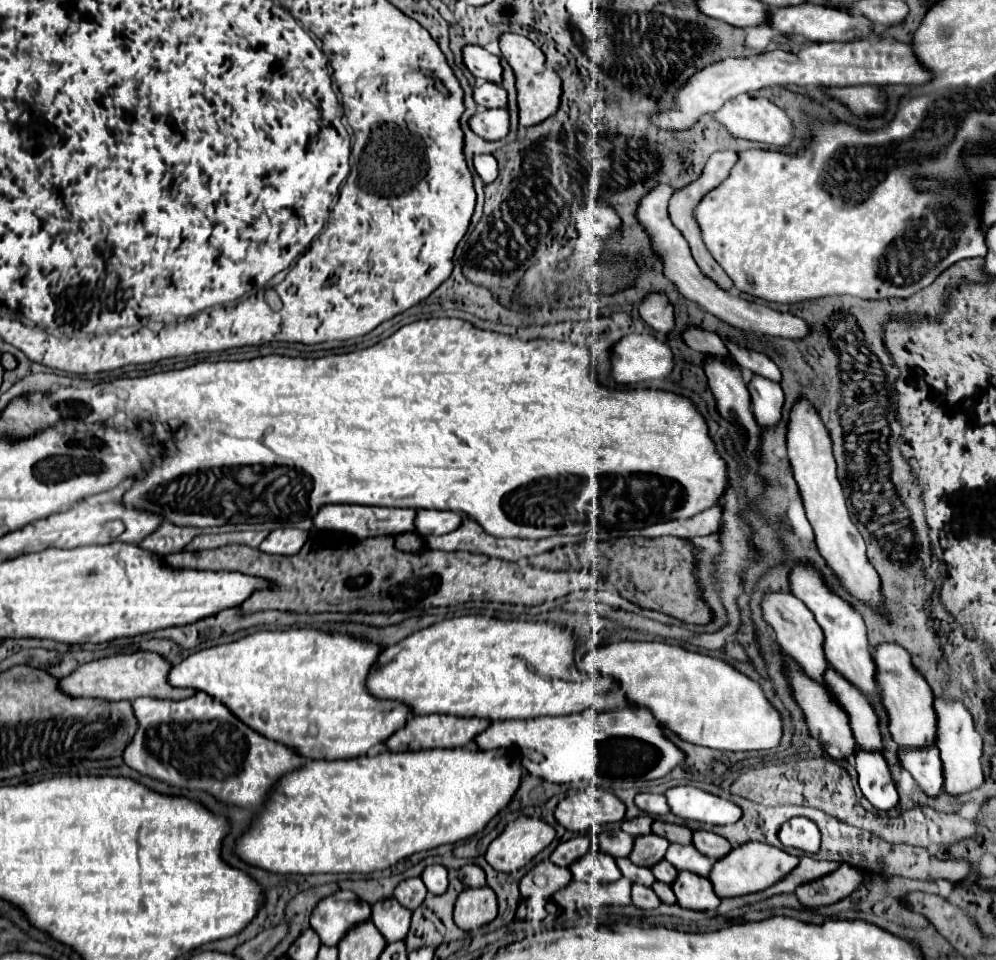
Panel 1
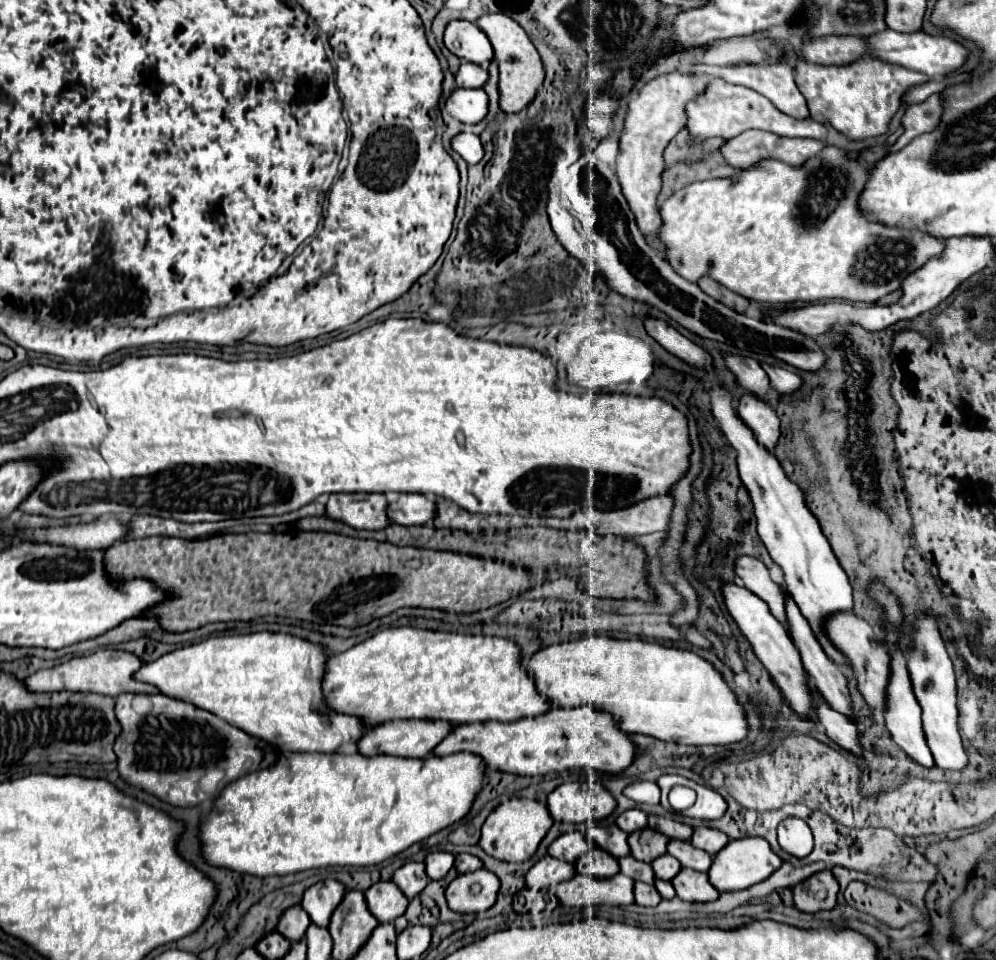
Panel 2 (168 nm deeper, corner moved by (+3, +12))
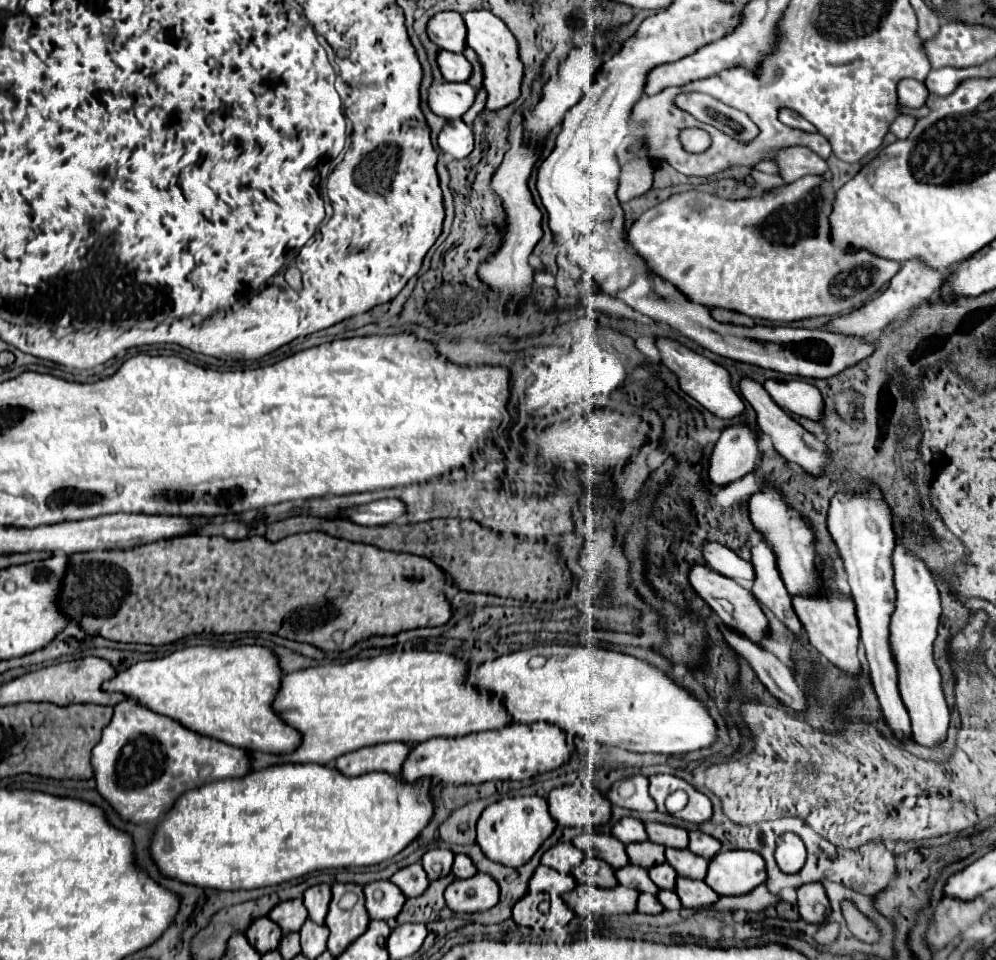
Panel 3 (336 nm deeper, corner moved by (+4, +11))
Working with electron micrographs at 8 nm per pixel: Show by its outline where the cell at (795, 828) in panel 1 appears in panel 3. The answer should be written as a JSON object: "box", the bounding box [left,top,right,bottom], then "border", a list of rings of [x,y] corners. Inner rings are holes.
{"box":[776,834,806,874],"border":[[[784,834],[776,840],[776,864],[786,874],[796,874],[806,862],[804,842],[796,834]]]}

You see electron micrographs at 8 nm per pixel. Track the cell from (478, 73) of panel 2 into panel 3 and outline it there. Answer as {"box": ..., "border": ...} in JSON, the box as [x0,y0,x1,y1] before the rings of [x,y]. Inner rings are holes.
{"box":[438,50,472,82],"border":[[[438,50],[438,68],[448,82],[466,82],[472,74],[470,62],[462,54],[454,54],[448,50]]]}

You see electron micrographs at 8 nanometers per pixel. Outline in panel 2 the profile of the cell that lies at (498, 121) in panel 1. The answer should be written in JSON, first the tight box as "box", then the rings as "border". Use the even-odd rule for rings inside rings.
{"box":[445,89,489,125],"border":[[[455,89],[445,101],[445,109],[457,121],[475,125],[485,119],[489,111],[489,97],[483,89]]]}

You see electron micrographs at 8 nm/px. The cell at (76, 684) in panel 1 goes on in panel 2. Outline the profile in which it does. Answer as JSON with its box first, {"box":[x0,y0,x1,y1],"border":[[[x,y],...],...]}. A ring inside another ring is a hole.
{"box":[25,649,159,697],"border":[[[101,649],[87,657],[73,657],[67,663],[55,665],[51,669],[41,669],[25,679],[25,685],[35,693],[51,693],[51,691],[85,691],[85,693],[101,693],[109,697],[117,697],[121,693],[159,693],[155,685],[141,683],[135,679],[137,669],[143,661],[129,651],[119,649]]]}

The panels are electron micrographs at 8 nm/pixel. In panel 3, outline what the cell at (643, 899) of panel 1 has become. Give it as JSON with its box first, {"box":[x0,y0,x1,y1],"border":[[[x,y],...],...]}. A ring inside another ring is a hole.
{"box":[638,894,664,914],"border":[[[640,894],[640,898],[638,898],[638,912],[642,912],[642,914],[660,914],[660,912],[664,912],[664,906],[660,906],[656,896]]]}

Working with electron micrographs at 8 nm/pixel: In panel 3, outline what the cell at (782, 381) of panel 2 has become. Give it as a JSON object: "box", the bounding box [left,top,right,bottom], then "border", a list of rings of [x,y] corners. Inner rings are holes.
{"box":[764,380,824,422],"border":[[[768,380],[764,388],[782,410],[804,416],[812,422],[824,418],[824,400],[816,386],[804,380]]]}

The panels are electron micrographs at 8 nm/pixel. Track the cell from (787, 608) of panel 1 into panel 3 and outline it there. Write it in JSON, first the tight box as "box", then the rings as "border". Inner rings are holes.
{"box":[704,542,754,580],"border":[[[706,542],[704,544],[704,562],[728,576],[728,578],[744,578],[744,580],[754,580],[754,568],[750,562],[742,560],[740,556],[736,556],[730,548],[726,546],[720,546],[716,542]]]}

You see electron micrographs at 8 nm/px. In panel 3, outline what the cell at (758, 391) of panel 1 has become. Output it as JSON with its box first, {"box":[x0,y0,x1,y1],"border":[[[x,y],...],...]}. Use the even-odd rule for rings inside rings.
{"box":[708,426,758,486],"border":[[[746,426],[726,428],[710,454],[708,480],[714,486],[726,486],[754,470],[758,456],[756,434]]]}

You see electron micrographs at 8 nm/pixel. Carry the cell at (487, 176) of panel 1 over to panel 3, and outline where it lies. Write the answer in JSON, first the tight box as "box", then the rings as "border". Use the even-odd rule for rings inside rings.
{"box":[438,120,474,158],"border":[[[448,120],[438,134],[438,146],[450,158],[466,158],[474,150],[472,128],[462,120]]]}

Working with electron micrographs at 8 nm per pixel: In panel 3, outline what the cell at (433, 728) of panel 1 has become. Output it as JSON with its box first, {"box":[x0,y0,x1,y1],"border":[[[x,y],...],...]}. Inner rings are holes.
{"box":[334,742,410,778],"border":[[[402,742],[360,748],[340,756],[334,768],[338,768],[340,774],[348,778],[368,772],[386,772],[396,776],[402,770],[402,762],[406,760],[408,752],[410,752],[410,744],[402,744]]]}

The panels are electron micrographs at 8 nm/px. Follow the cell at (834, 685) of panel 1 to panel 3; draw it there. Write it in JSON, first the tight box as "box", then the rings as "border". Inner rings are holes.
{"box":[750,540,804,638],"border":[[[764,540],[756,546],[752,546],[750,552],[752,552],[752,566],[756,570],[752,594],[792,634],[796,634],[798,638],[804,638],[800,620],[796,618],[796,614],[792,610],[792,598],[790,598],[790,594],[788,594],[788,590],[780,578],[778,566],[776,566],[776,554],[772,552],[772,548]]]}

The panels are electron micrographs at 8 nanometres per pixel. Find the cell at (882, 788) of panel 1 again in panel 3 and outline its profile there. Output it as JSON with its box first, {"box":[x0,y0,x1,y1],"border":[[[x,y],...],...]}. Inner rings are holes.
{"box":[718,624,808,710],"border":[[[718,624],[718,628],[720,628],[726,644],[752,666],[758,680],[766,686],[766,690],[772,696],[776,696],[782,704],[786,704],[792,710],[806,710],[808,708],[804,692],[794,682],[794,674],[788,664],[784,664],[774,654],[764,650],[758,642],[748,640],[744,634],[738,634],[724,624]]]}

